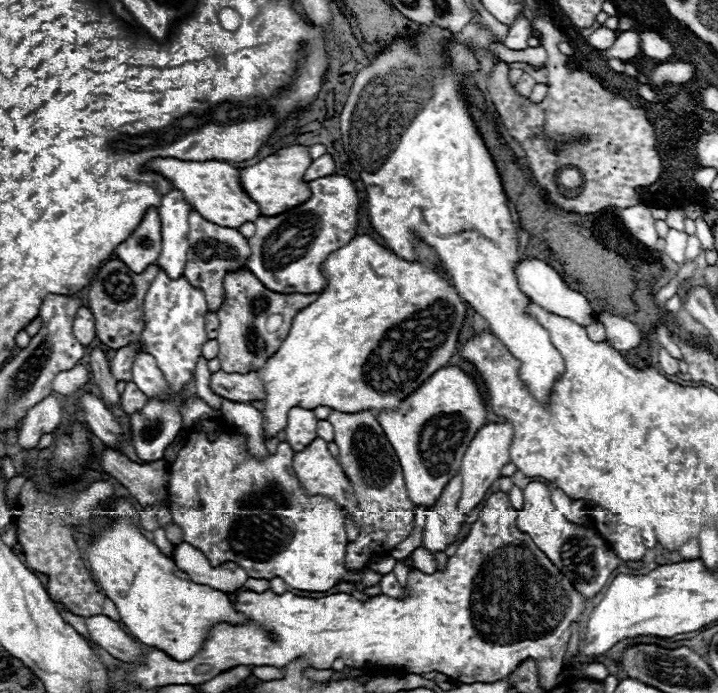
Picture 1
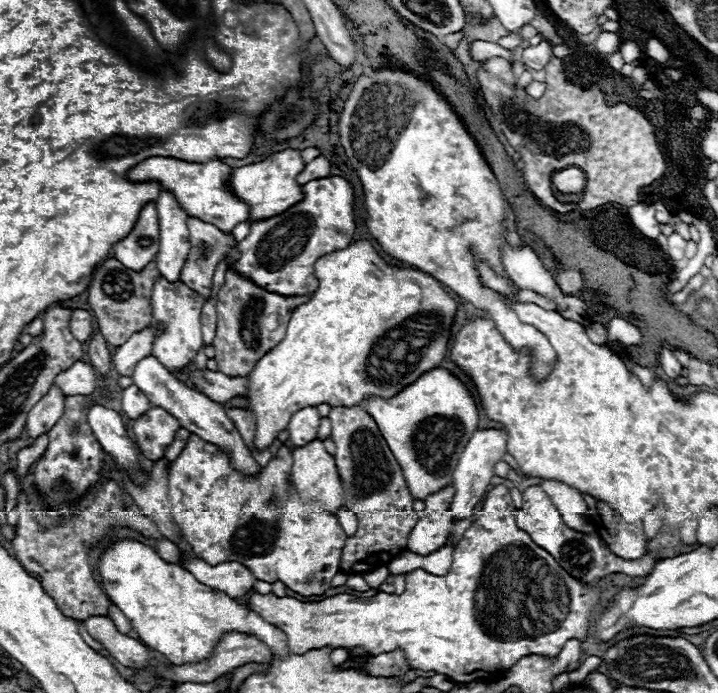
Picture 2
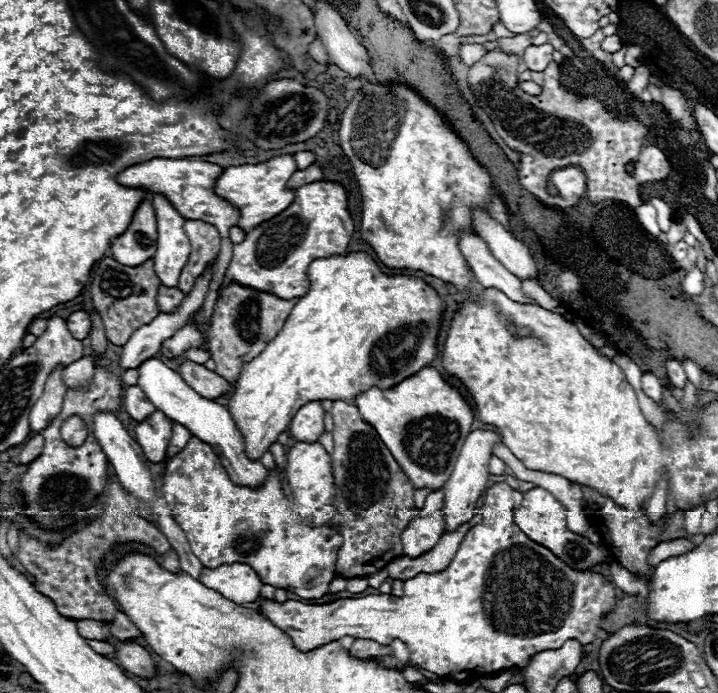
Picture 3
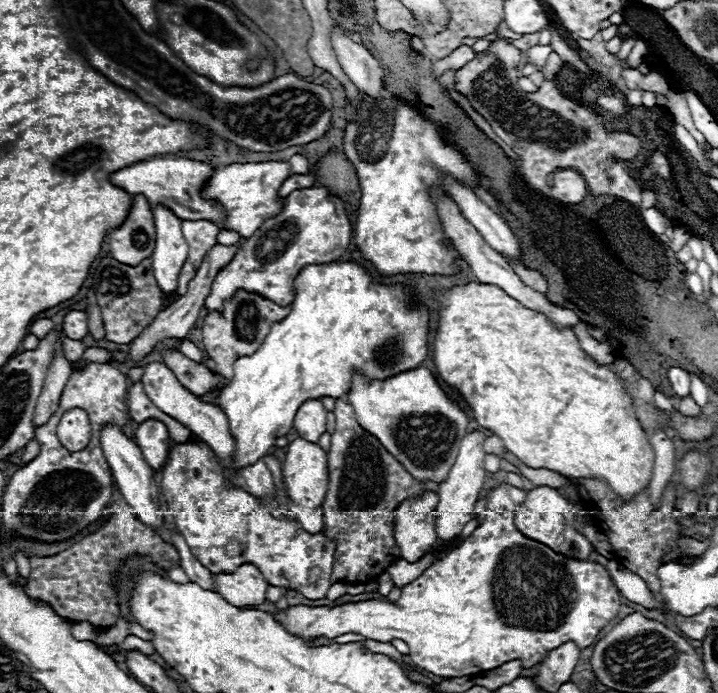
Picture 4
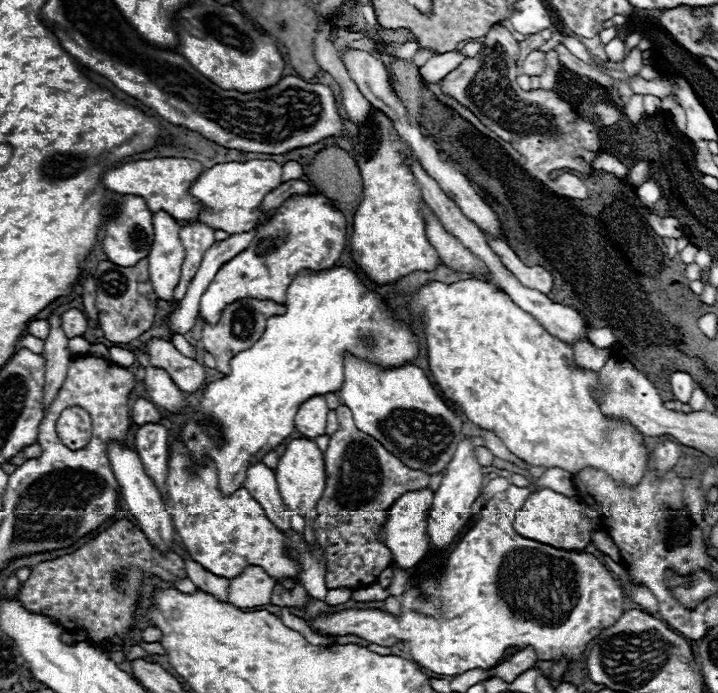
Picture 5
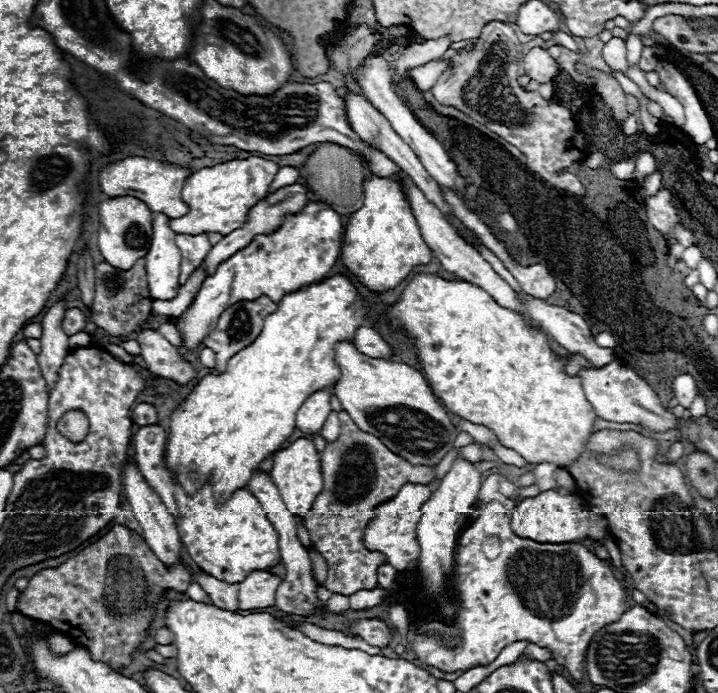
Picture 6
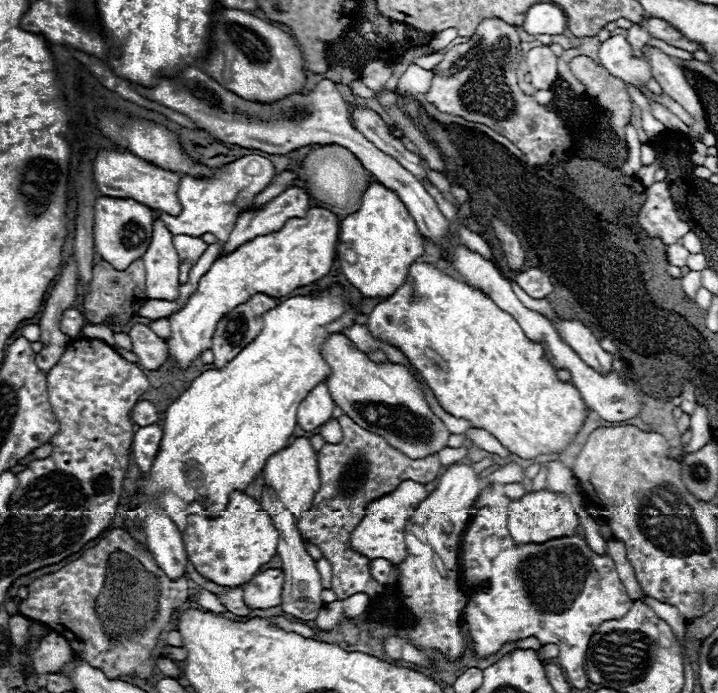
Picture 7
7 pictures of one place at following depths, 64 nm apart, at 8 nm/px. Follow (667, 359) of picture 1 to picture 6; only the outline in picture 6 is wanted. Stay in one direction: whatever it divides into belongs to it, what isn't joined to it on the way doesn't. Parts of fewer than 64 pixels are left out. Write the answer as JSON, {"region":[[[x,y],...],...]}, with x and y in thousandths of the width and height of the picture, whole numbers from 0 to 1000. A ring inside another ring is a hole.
{"region":[[[950,540],[939,548],[939,571],[947,586],[961,589],[964,577],[969,574],[969,548],[961,540]]]}

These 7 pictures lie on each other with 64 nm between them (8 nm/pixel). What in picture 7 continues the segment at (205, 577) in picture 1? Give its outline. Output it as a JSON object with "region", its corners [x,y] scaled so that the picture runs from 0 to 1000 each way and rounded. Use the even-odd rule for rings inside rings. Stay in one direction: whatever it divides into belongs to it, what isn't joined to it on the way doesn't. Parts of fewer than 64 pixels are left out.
{"region":[[[376,820],[357,828],[345,843],[340,843],[340,866],[351,877],[379,877],[390,872],[396,848],[396,823]]]}

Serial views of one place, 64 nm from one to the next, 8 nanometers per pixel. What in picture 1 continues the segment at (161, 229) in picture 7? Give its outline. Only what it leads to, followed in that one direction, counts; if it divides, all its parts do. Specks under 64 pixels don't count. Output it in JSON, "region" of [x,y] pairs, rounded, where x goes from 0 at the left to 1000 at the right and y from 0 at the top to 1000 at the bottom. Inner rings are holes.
{"region":[[[245,274],[226,283],[220,297],[226,326],[226,361],[217,381],[240,401],[251,401],[262,367],[262,309],[265,297]]]}

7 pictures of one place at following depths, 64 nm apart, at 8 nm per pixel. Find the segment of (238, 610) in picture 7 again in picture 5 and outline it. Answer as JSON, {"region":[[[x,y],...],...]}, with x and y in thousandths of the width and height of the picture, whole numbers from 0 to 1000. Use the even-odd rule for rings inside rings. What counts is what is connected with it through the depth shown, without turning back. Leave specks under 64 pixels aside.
{"region":[[[259,799],[259,825],[262,825],[262,834],[284,854],[295,857],[298,863],[304,863],[306,869],[318,869],[318,851],[320,851],[320,843],[315,834],[304,834],[298,828],[292,828],[290,823],[284,823],[276,811],[270,811],[267,805],[262,805]]]}

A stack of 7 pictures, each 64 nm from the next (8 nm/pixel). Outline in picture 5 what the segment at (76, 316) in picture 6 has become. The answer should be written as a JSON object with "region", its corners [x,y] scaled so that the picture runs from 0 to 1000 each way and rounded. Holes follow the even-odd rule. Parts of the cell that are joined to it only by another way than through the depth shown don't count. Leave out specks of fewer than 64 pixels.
{"region":[[[100,444],[86,453],[86,476],[92,479],[95,488],[114,485],[120,479],[120,473],[123,473],[123,459],[117,450]]]}

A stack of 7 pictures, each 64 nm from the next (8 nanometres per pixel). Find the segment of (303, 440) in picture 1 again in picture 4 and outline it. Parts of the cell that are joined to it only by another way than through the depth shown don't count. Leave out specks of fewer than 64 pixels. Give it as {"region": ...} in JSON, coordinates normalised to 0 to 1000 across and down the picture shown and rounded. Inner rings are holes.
{"region":[[[429,577],[423,580],[412,600],[409,600],[409,618],[415,620],[418,632],[429,638],[443,638],[443,632],[454,623],[454,589],[448,577]]]}

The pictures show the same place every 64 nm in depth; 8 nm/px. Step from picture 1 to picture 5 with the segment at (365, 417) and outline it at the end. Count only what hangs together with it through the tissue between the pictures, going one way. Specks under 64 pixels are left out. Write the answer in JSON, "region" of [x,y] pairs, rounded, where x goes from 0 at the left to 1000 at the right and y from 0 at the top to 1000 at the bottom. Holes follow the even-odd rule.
{"region":[[[479,583],[468,589],[468,600],[474,618],[451,652],[454,707],[437,736],[437,773],[443,788],[454,797],[454,846],[460,851],[499,851],[521,843],[526,828],[546,814],[543,794],[524,779],[524,768],[538,747],[538,733],[543,733],[557,713],[593,704],[599,684],[568,675],[524,632],[501,623]]]}

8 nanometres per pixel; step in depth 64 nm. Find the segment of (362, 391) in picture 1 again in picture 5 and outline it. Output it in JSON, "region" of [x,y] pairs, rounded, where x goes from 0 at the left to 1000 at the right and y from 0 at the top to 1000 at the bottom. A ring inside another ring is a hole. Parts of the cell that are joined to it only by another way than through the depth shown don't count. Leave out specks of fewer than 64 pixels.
{"region":[[[485,387],[418,395],[398,421],[396,444],[396,453],[370,462],[370,476],[351,502],[320,519],[318,543],[287,551],[281,560],[276,595],[304,609],[309,641],[292,632],[279,609],[265,600],[253,606],[248,620],[248,635],[262,646],[273,672],[281,672],[287,661],[301,670],[309,716],[337,704],[345,675],[409,623],[409,597],[426,574],[474,563],[479,551],[476,511],[482,505],[529,528],[560,528],[582,511],[582,488],[574,476],[549,462],[532,430],[515,421]],[[510,482],[524,488],[524,502],[507,499]]]}

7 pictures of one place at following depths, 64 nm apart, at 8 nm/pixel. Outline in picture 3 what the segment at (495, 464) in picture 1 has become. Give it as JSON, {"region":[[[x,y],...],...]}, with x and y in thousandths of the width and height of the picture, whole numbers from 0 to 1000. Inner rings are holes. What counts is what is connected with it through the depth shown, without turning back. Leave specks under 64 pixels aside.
{"region":[[[660,620],[649,629],[646,635],[646,644],[641,649],[641,658],[632,670],[632,678],[624,690],[624,696],[613,704],[618,710],[618,768],[627,771],[627,768],[635,768],[646,753],[657,750],[660,739],[663,739],[663,724],[669,722],[669,716],[674,713],[677,707],[677,698],[680,698],[680,664],[685,658],[682,646],[688,638],[696,638],[696,629],[688,626],[688,623],[677,623],[677,620]]]}

